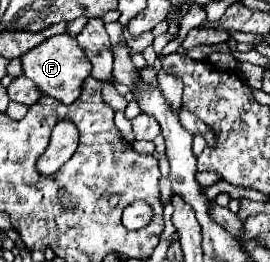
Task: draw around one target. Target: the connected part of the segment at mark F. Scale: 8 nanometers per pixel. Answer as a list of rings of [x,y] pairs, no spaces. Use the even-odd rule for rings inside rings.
[[[67,33],[49,37],[45,43],[33,47],[19,59],[23,65],[23,75],[29,77],[43,95],[49,95],[49,97],[53,97],[61,103],[67,103],[67,105],[77,99],[77,95],[81,93],[81,83],[91,73],[91,63],[87,61],[85,53],[77,45],[75,37],[71,37]]]

